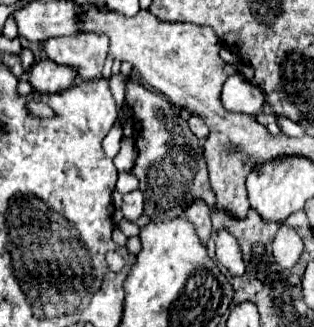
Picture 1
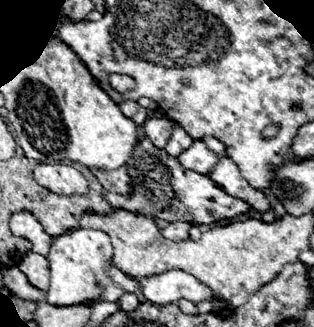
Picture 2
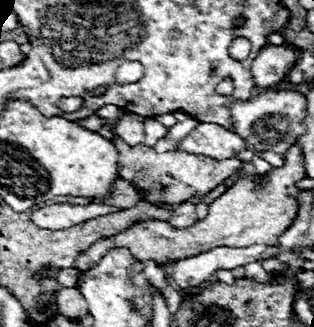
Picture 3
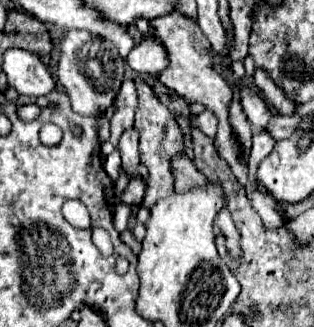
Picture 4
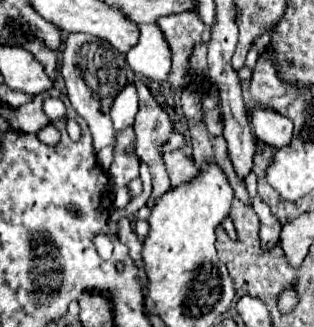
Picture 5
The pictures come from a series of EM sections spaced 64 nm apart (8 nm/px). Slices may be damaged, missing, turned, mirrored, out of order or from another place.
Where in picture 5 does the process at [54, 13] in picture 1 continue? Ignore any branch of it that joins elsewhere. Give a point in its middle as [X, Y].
[146, 4]

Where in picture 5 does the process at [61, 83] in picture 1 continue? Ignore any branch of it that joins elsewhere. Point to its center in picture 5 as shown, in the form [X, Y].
[22, 72]

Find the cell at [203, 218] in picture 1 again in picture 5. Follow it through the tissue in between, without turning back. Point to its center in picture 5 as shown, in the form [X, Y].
[182, 170]

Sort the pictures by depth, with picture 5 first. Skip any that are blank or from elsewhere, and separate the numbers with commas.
5, 4, 3, 2, 1

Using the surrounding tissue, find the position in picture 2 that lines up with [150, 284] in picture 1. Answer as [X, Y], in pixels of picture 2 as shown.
[84, 93]

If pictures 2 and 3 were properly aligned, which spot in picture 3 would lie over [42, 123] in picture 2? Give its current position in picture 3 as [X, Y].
[17, 171]

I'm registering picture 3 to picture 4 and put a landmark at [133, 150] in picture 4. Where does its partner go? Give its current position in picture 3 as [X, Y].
[176, 144]

